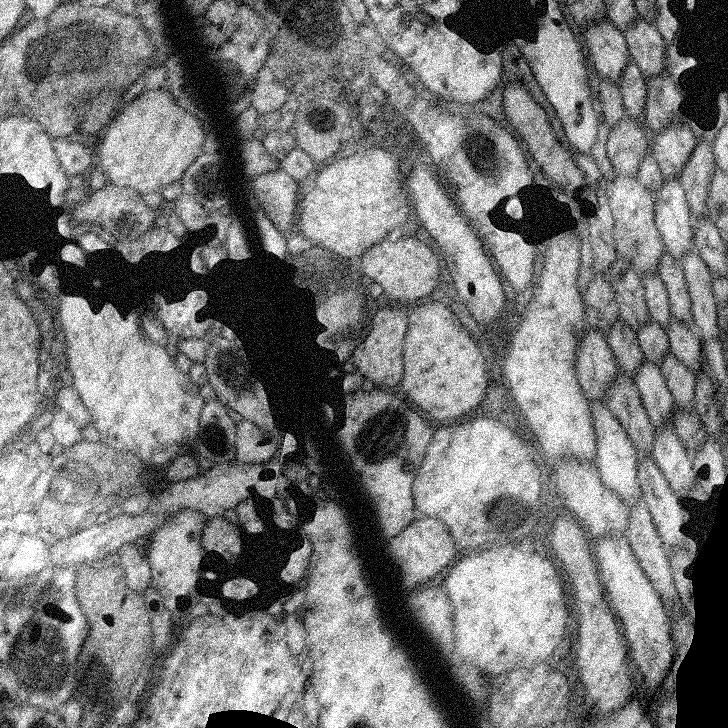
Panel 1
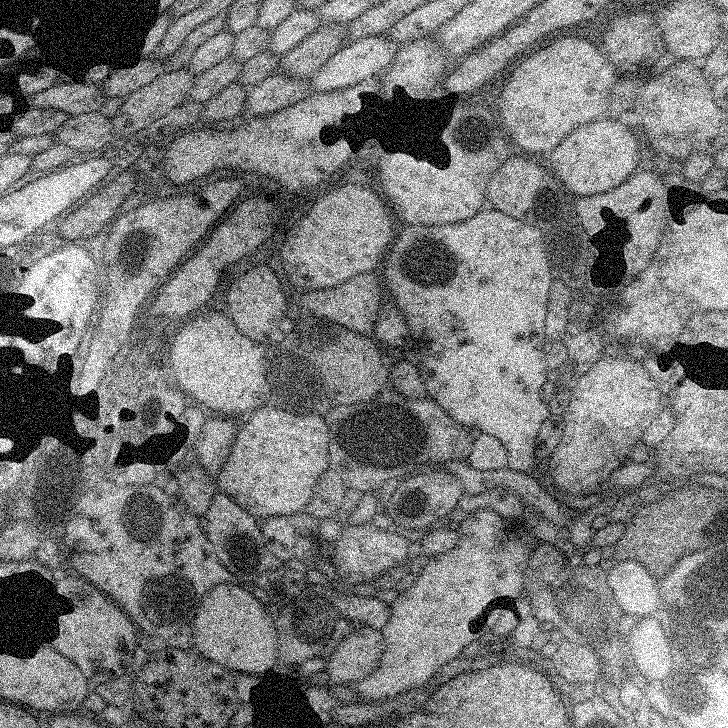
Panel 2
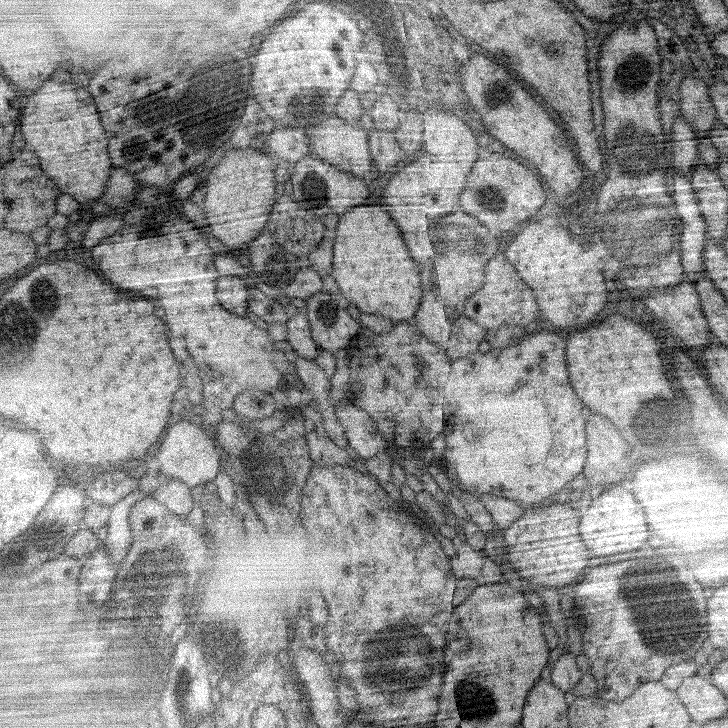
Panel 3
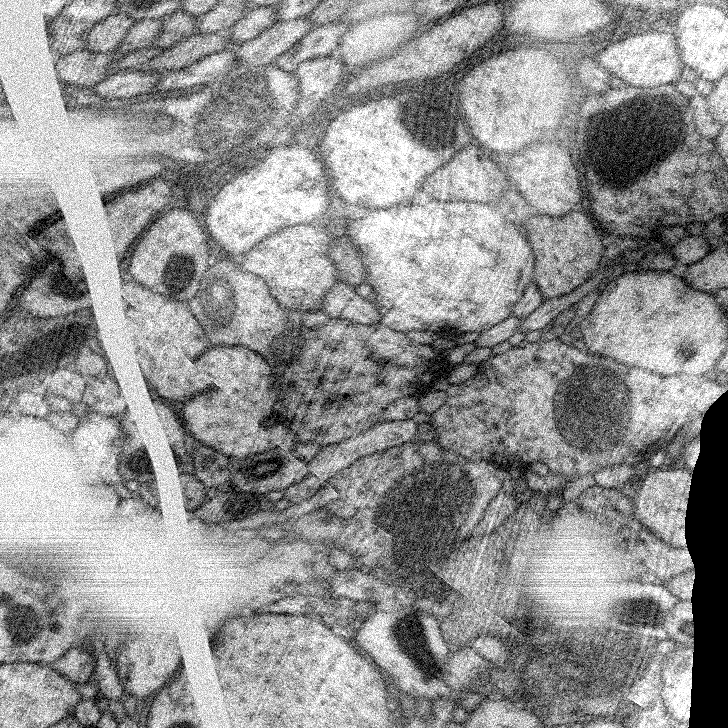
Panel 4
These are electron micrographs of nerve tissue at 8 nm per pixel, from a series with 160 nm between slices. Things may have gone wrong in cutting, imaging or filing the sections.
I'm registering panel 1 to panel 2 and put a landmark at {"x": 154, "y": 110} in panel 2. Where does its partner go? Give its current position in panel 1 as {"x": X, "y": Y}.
{"x": 622, "y": 198}

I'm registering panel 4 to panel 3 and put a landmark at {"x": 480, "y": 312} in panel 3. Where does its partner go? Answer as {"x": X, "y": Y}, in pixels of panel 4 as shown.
{"x": 305, "y": 287}

